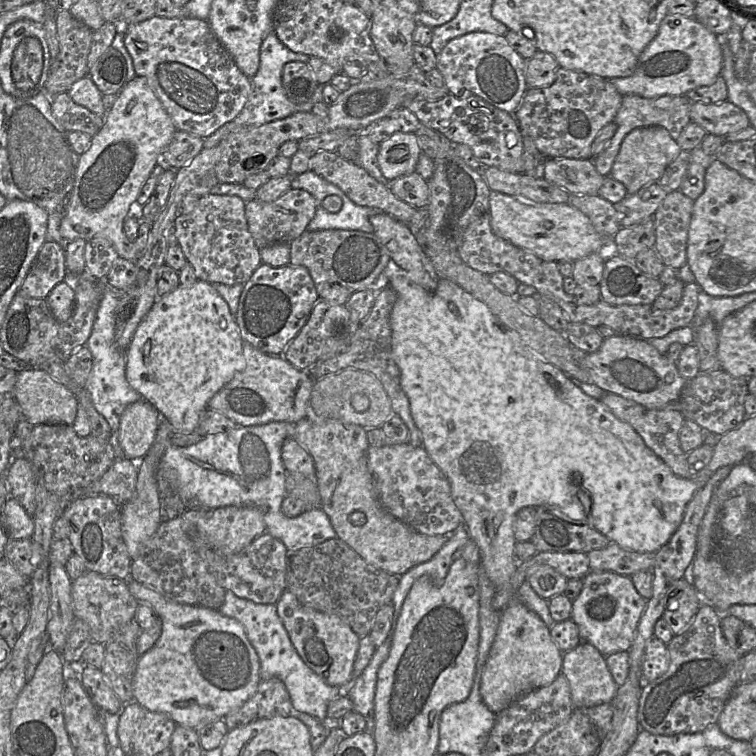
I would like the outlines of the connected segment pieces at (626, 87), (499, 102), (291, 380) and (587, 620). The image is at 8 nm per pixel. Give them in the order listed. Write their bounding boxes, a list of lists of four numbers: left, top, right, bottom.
[[610,13,722,96],[437,32,528,114],[208,342,314,426],[571,571,647,655]]

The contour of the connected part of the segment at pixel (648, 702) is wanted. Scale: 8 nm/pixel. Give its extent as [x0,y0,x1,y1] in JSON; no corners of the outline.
[638,602,742,735]

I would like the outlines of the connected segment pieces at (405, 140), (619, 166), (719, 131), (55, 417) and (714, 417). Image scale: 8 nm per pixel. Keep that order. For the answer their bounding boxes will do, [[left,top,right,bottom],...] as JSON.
[[378,133,422,181],[609,127,681,195],[691,101,750,136],[11,368,78,426],[677,371,748,436]]

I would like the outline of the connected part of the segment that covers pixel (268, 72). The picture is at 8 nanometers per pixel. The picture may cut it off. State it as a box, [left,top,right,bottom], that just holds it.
[203,32,325,148]

